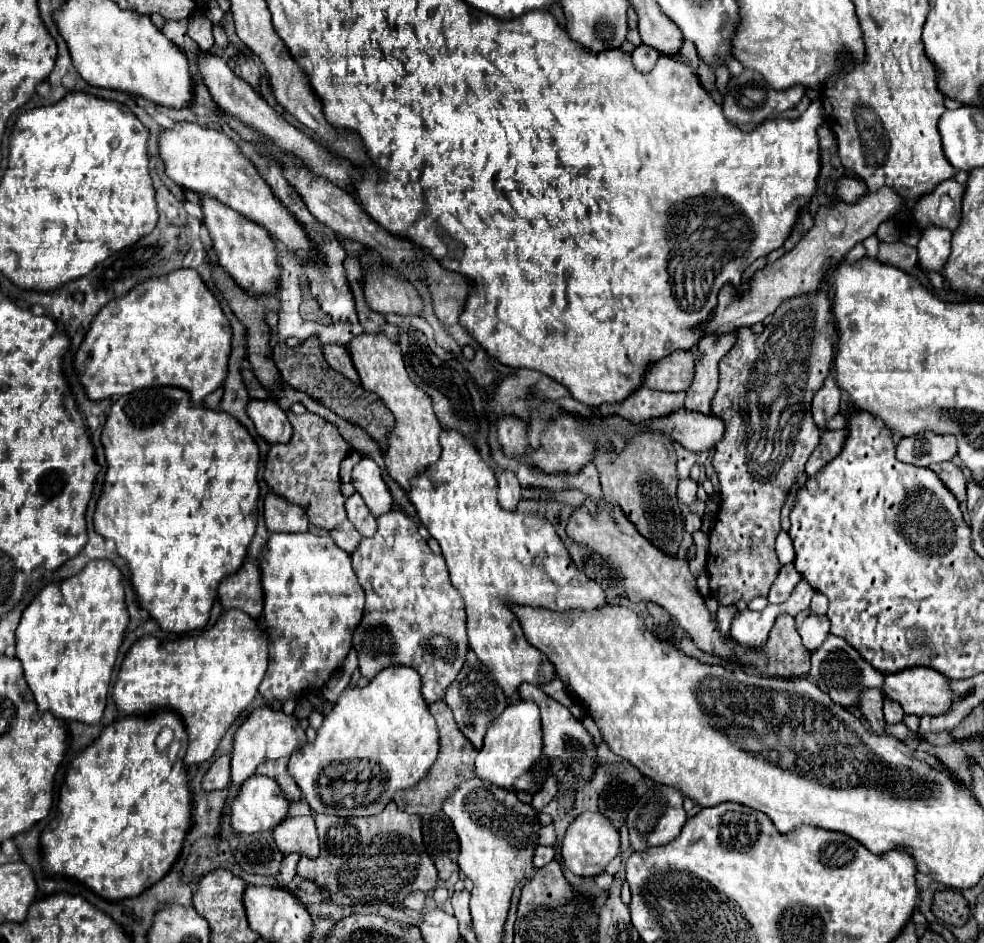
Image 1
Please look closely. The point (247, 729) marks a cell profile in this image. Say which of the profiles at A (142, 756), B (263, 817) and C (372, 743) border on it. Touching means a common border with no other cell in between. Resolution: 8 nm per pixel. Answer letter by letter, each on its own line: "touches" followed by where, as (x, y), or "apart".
A: apart
B: touches (247, 778)
C: touches (297, 749)

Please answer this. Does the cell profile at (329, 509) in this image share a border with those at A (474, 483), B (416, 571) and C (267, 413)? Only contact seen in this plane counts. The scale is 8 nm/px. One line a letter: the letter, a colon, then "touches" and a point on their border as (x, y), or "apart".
A: apart
B: apart
C: touches (291, 433)

